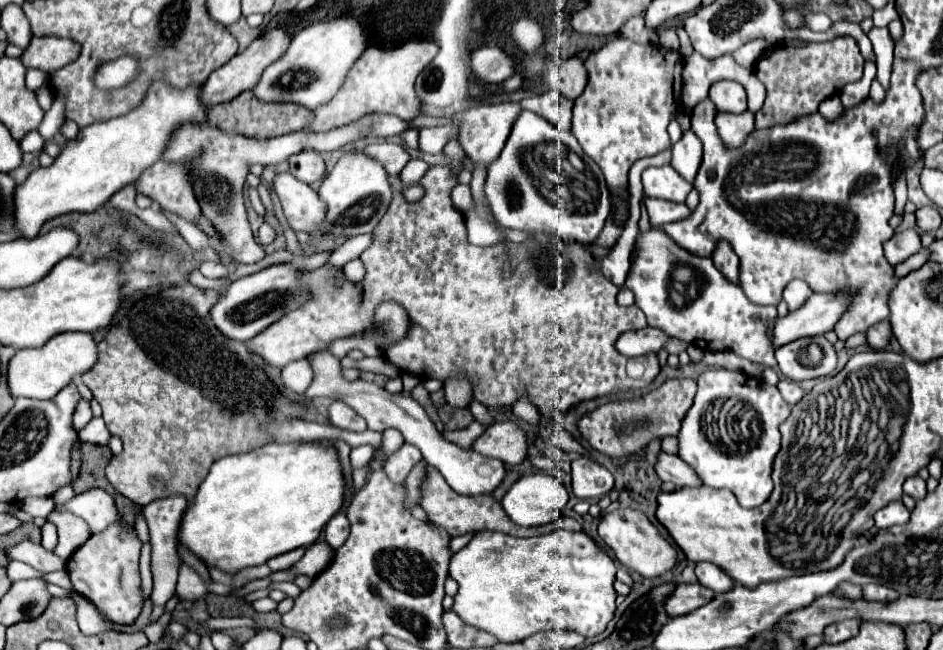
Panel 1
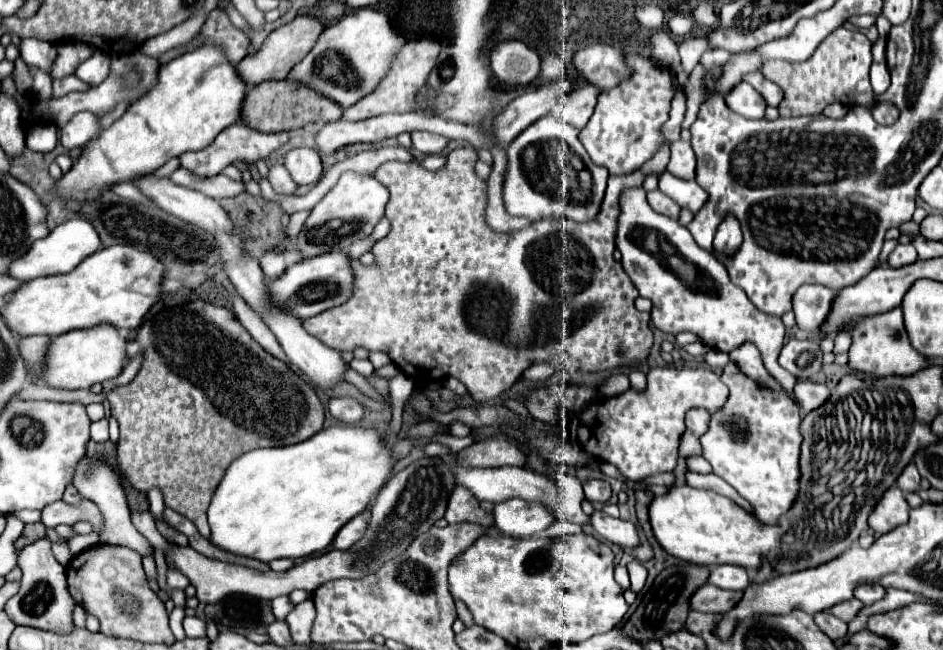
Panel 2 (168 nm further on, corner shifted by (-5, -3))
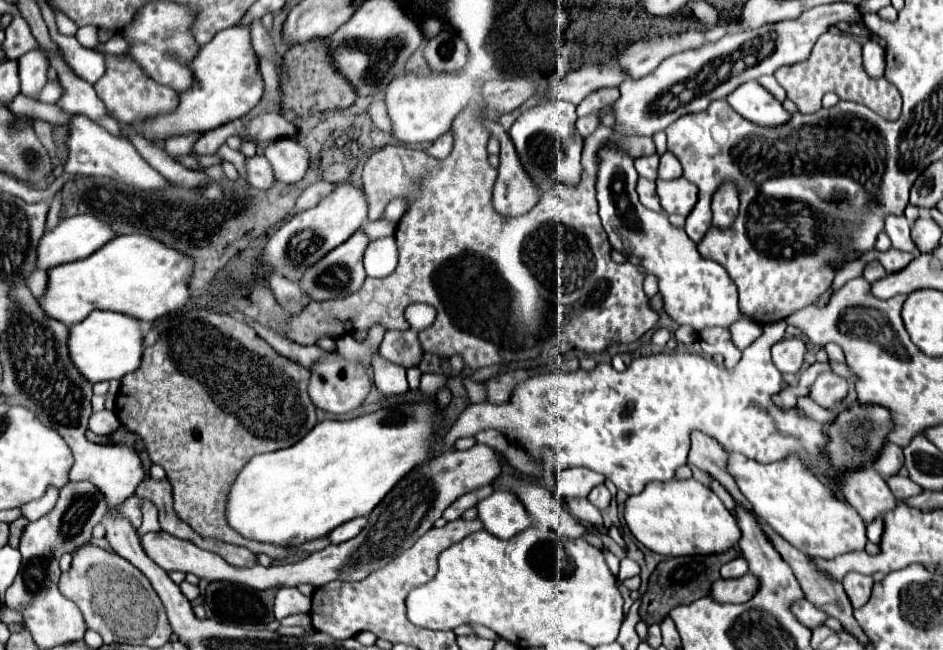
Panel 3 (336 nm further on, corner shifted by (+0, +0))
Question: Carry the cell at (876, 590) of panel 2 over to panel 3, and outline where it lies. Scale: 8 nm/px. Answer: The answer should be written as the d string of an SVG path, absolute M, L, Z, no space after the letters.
M848 573L844 579L842 579L842 585L844 585L844 591L850 599L850 603L854 605L854 609L862 607L868 599L870 599L870 591L872 591L872 577L868 575L860 575L860 573Z

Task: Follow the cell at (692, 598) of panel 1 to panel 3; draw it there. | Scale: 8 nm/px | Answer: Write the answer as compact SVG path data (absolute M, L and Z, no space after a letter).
M746 573L738 579L718 579L712 587L710 597L720 603L746 603L750 601L760 587L760 579L752 573Z

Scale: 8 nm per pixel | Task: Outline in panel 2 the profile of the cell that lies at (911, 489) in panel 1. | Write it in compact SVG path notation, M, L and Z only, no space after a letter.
M909 464L909 466L903 470L901 478L897 480L897 486L901 488L901 492L903 492L903 494L909 494L909 492L919 492L919 486L921 486L921 476L919 476L919 472L917 472L917 468L915 468L913 464Z

